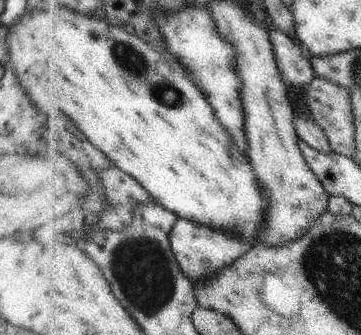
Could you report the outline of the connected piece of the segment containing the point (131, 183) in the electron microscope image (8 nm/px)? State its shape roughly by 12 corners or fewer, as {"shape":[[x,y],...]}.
{"shape":[[117,165],[102,172],[111,209],[87,231],[123,231],[139,204],[157,203]]}

